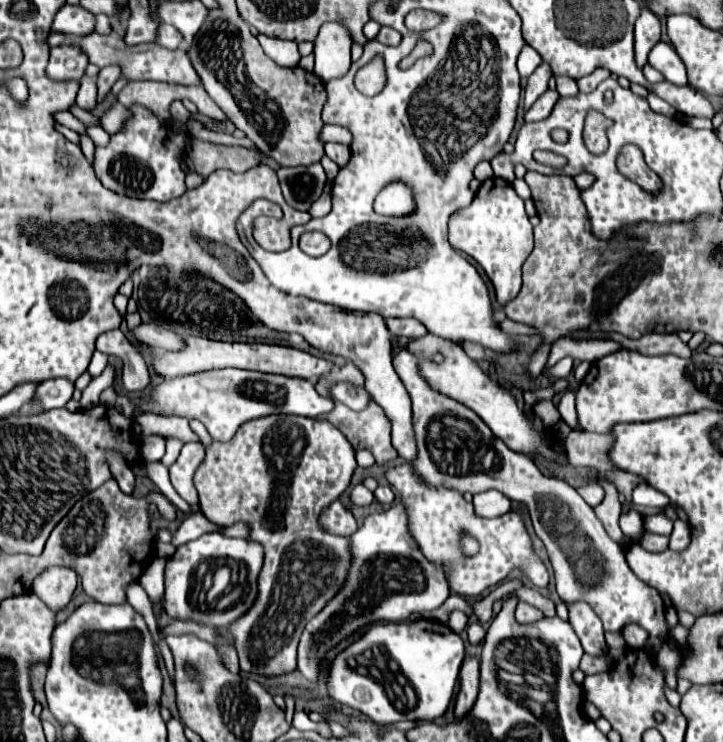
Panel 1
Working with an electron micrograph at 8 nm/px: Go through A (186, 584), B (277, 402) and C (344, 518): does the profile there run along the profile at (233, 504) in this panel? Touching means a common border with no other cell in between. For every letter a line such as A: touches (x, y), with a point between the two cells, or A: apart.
A: touches (257, 582)
B: touches (264, 416)
C: touches (326, 529)

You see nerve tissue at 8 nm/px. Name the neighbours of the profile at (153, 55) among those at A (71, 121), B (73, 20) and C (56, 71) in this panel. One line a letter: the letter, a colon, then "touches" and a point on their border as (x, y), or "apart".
A: apart
B: touches (83, 36)
C: touches (82, 50)

